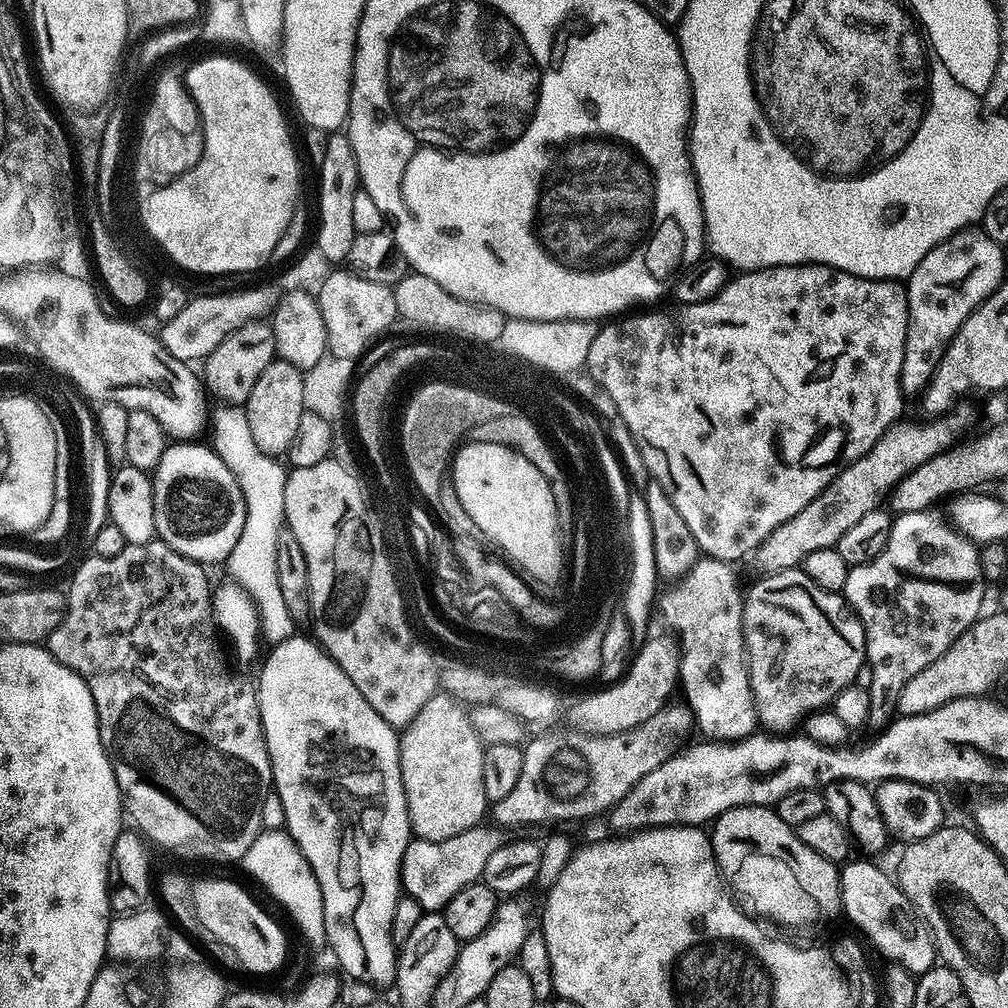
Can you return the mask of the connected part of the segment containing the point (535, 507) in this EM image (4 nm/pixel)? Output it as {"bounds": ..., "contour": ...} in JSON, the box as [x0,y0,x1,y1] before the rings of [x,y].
{"bounds":[450,443,566,585],"contour":[[[465,443],[463,447],[461,447],[459,451],[456,452],[455,459],[451,464],[450,487],[452,487],[458,494],[460,505],[462,506],[462,510],[464,511],[464,513],[466,513],[469,518],[475,522],[476,528],[478,530],[482,530],[484,540],[488,542],[490,542],[490,540],[493,540],[493,542],[496,543],[497,546],[505,552],[505,554],[503,553],[503,555],[507,557],[507,559],[511,561],[511,563],[515,565],[515,567],[519,569],[519,571],[523,573],[523,575],[527,577],[529,581],[535,582],[537,585],[556,584],[559,582],[560,571],[562,571],[563,568],[565,571],[566,568],[566,552],[565,549],[564,552],[562,549],[560,549],[560,535],[562,535],[562,529],[560,526],[560,521],[556,518],[556,503],[554,502],[552,487],[548,485],[548,480],[538,470],[538,466],[534,466],[526,459],[525,456],[523,456],[522,454],[518,454],[514,451],[513,448],[507,448],[506,446],[502,446],[501,444]]]}

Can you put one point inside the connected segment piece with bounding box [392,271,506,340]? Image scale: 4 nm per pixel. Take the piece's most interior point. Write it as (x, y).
(421, 299)

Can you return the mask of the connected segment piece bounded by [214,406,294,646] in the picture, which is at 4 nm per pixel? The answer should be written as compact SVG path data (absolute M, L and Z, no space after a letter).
M224 406L221 409L221 412L217 416L215 413L214 416L214 451L236 475L236 481L248 507L242 534L228 556L226 567L232 575L229 577L248 596L255 609L259 635L263 639L265 636L270 642L269 645L275 646L294 632L292 615L290 610L286 610L286 601L282 598L282 586L278 586L278 542L282 525L285 523L284 487L288 481L288 472L279 459L258 450L254 436L250 434L248 416L243 410L236 406Z

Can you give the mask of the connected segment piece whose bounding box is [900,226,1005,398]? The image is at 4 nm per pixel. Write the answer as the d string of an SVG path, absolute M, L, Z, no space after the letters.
M972 226L932 248L907 277L908 333L900 371L900 391L905 397L919 397L923 393L944 357L944 349L956 337L956 330L1000 287L1005 279L1004 252L983 230Z

